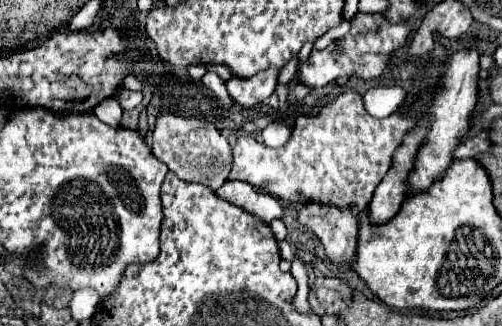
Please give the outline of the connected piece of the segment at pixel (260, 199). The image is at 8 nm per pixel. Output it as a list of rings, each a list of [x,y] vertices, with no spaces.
[[[226,181],[218,191],[218,197],[224,201],[230,201],[232,205],[240,205],[240,209],[246,209],[248,213],[254,213],[262,221],[272,221],[282,217],[282,207],[276,201],[276,197],[258,191],[250,183],[244,181]]]

